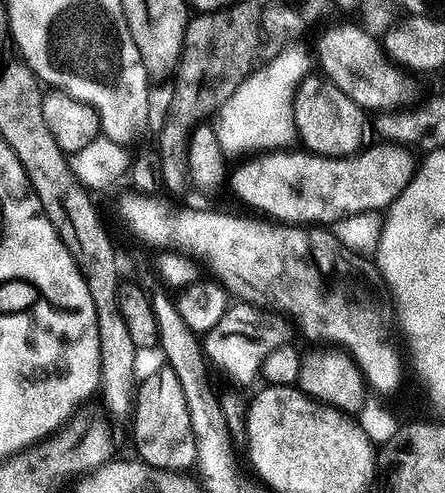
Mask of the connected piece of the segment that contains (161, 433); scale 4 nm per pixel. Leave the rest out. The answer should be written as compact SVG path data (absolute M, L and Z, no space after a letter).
M172 371L157 372L145 381L140 381L135 392L133 416L133 440L137 443L136 455L152 468L163 468L171 472L189 470L196 465L197 447L193 437L193 426L179 378Z

